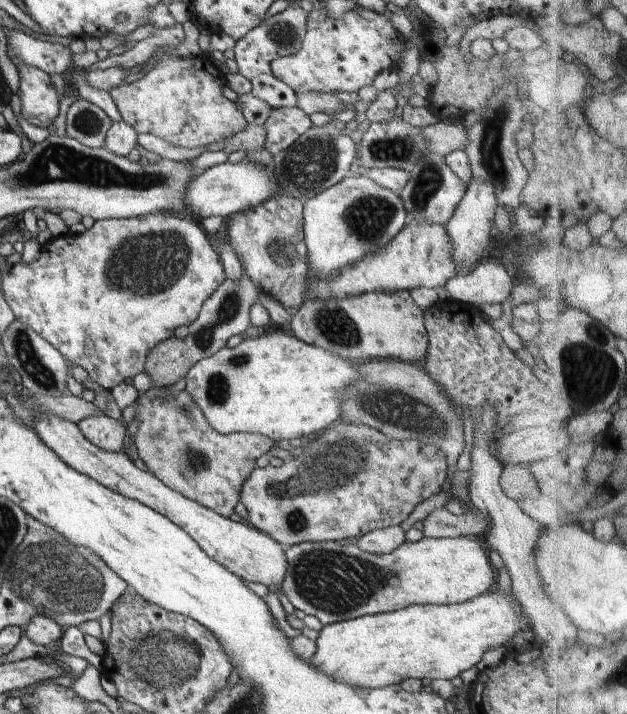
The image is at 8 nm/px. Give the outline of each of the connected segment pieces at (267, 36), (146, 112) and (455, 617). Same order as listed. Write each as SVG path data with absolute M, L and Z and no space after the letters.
M292 4L281 13L269 17L235 42L233 49L238 72L252 83L252 93L264 99L273 109L298 107L297 94L293 88L279 81L272 72L271 62L280 57L296 54L307 33L309 12L300 5Z
M160 47L153 50L153 56L148 60L146 70L141 75L131 78L109 93L120 111L122 120L135 128L138 134L150 133L175 147L199 149L229 139L244 130L247 125L239 104L224 97L222 88L225 85L225 76L218 67L204 66L202 57L179 57L173 48Z
M494 587L472 600L455 605L409 605L399 611L348 619L322 627L315 653L308 662L332 680L367 690L400 685L406 679L452 680L463 670L476 666L484 652L506 645L516 631L530 627L526 614L525 620L518 617L520 610L521 605L513 594L500 594Z

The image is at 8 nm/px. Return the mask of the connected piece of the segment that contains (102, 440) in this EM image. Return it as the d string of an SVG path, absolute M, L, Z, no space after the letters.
M96 415L77 423L82 434L98 448L105 451L122 451L127 423L122 419L113 419L108 415Z

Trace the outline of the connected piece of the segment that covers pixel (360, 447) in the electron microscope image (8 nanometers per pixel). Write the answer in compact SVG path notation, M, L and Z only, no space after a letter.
M337 422L320 433L317 440L309 443L304 450L304 453L299 458L294 458L290 462L285 462L280 467L267 465L260 468L255 467L248 475L243 484L242 503L248 510L246 522L256 527L259 531L270 535L276 542L279 542L285 548L290 545L300 543L346 540L346 538L357 538L364 536L366 533L392 525L399 525L409 516L420 502L426 498L434 496L440 492L445 480L450 477L449 464L444 451L441 451L435 444L423 443L416 439L396 440L388 438L379 430L366 425L350 425L348 423Z

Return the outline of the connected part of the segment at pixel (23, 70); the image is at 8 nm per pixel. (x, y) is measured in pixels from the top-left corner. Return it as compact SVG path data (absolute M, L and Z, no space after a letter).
M29 64L17 68L21 114L32 126L50 128L60 112L60 96L50 80L50 75Z

